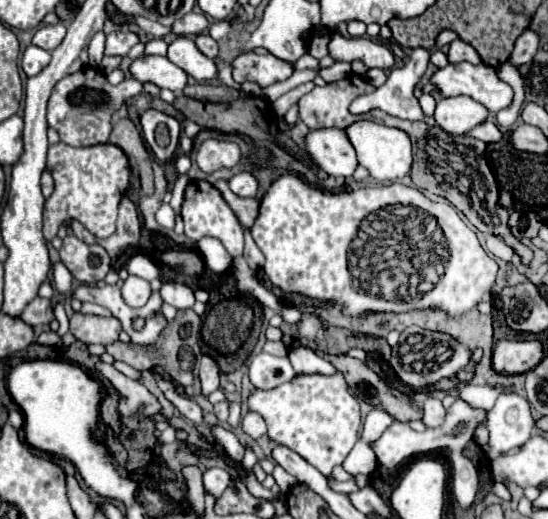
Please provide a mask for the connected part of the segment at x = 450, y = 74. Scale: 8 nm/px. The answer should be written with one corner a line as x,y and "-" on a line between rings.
466,61
456,65
448,63
446,67
432,73
430,83
444,97
466,95
482,103
492,113
508,107
514,97
512,87
496,75
494,67
488,67
484,63
480,65
472,65

